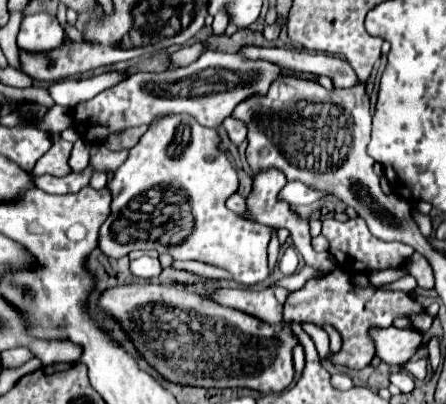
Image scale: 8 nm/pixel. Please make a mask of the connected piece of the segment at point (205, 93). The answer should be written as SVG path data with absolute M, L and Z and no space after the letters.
M205 51L199 55L197 61L193 61L187 67L177 67L177 69L169 69L161 73L135 73L129 79L115 85L113 89L105 89L93 99L81 101L79 105L73 107L73 125L79 131L79 135L89 143L105 141L109 135L121 133L135 125L149 125L151 121L173 115L173 113L189 113L205 127L219 127L219 121L227 119L231 111L235 109L235 105L243 101L243 97L249 97L251 93L265 93L271 81L275 81L279 75L281 75L279 65L269 63L269 61L245 61L237 53L229 55L229 53L219 53L219 51Z

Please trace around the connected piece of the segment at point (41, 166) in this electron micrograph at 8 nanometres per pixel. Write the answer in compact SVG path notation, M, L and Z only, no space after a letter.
M55 141L53 147L35 163L33 167L33 175L39 177L39 175L55 175L55 177L65 177L71 173L71 167L69 167L69 155L71 155L71 143L67 141Z

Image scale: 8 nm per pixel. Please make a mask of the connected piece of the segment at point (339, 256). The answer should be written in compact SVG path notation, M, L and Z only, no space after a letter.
M357 217L357 219L347 219L347 221L337 221L337 219L323 219L323 235L329 241L329 251L337 261L337 267L355 271L355 273L371 273L379 269L389 269L389 267L401 267L413 251L403 245L403 243L385 243L377 237L371 235L367 223Z

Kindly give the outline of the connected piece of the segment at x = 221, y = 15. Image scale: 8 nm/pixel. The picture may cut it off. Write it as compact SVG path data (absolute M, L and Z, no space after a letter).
M220 11L216 15L216 20L212 23L212 31L214 35L220 36L223 35L228 24L229 24L229 15L225 11Z

